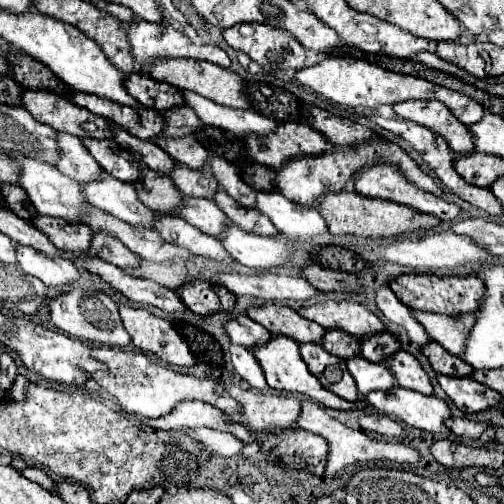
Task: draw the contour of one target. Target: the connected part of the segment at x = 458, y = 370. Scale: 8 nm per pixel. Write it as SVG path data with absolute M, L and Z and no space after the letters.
M430 343L426 347L422 347L422 353L428 357L432 369L440 375L448 375L448 377L470 377L472 375L472 367L468 363L464 363L460 357L450 355L442 345L438 343Z

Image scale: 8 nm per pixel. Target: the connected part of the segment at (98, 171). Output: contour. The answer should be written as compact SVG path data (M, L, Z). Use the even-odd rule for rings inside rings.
M58 133L58 145L62 151L62 157L58 161L58 169L72 177L78 183L90 183L98 181L104 173L100 165L96 165L94 157L88 153L88 149L82 145L78 137L72 137L68 133Z

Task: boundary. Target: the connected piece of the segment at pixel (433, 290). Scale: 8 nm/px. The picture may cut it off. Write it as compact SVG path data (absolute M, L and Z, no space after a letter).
M402 275L400 279L390 283L390 289L396 297L414 311L440 313L448 317L456 317L462 313L474 313L484 299L484 281L476 275L470 277L436 277L436 275Z

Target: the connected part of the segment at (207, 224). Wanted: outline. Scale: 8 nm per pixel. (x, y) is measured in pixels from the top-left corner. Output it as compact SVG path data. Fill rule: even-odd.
M184 197L184 205L178 209L180 217L186 219L190 225L200 229L206 235L222 239L222 233L228 229L228 217L220 213L214 201L200 201Z

